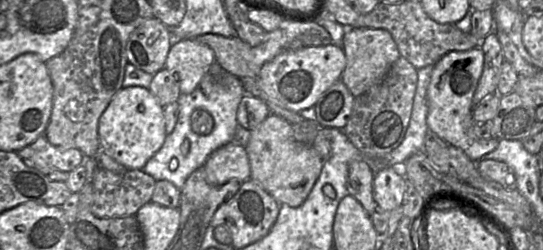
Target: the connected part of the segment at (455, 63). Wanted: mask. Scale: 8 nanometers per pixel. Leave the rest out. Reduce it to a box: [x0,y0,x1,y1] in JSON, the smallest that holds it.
[427,47,499,162]

